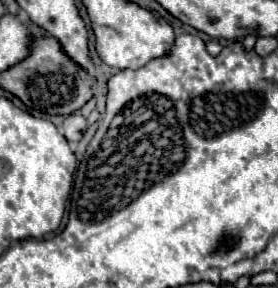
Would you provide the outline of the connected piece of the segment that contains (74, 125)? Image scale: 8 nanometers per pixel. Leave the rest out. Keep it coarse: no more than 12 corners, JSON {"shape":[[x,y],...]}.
{"shape":[[71,114],[63,122],[63,136],[79,142],[87,120]]}

